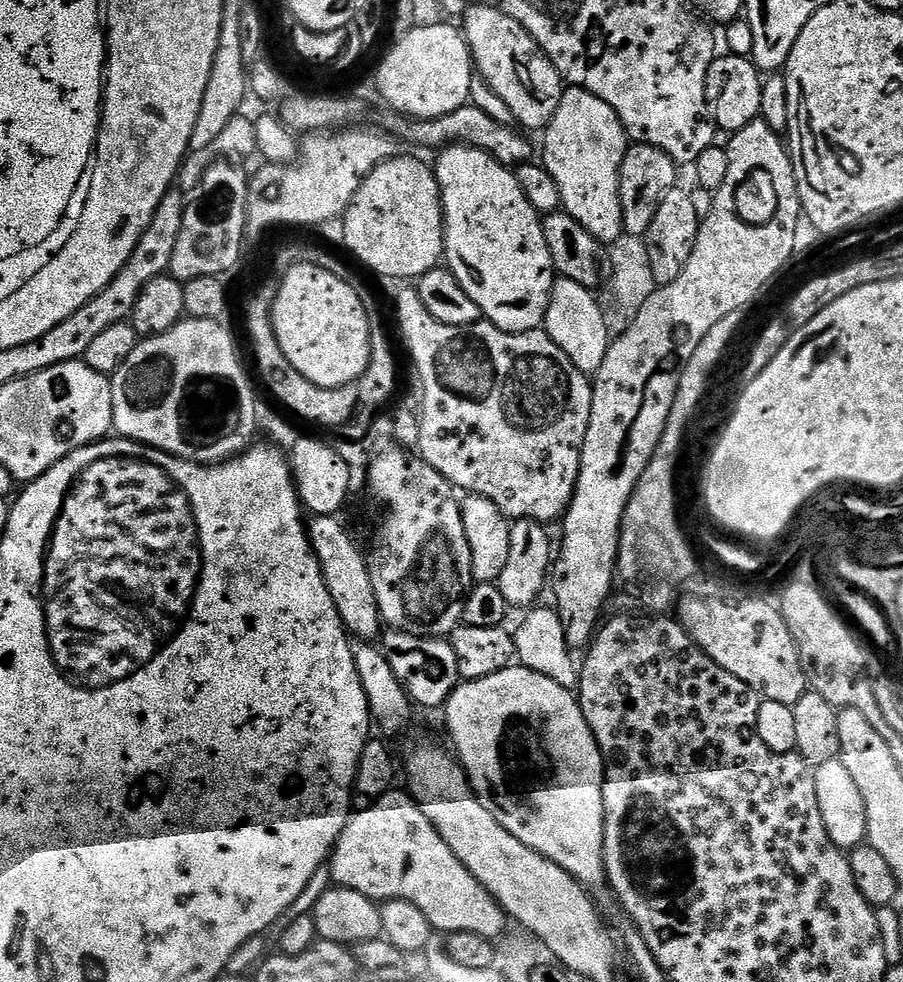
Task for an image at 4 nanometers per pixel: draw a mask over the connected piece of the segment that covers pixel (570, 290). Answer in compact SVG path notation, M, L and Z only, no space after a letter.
M557 279L552 285L548 313L544 315L543 322L548 337L564 351L570 362L585 374L595 374L600 369L610 343L604 321L605 309L600 309L599 302L592 296L595 296L593 289L584 288L573 280Z

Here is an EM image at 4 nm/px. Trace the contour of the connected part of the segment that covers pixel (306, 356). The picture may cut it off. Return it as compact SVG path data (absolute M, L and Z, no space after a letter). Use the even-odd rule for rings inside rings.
M296 265L279 277L279 283L272 324L290 366L323 388L348 388L359 376L361 379L372 359L370 313L364 309L364 296L356 293L348 280L316 265Z

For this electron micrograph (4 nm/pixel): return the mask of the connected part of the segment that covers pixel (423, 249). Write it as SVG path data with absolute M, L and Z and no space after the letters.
M397 154L391 160L384 160L375 170L368 175L362 182L362 186L358 186L358 194L354 194L354 198L350 202L347 212L342 217L342 225L344 224L344 244L369 268L372 272L377 272L380 276L393 276L396 280L404 280L400 282L412 282L421 276L425 276L431 268L437 267L441 263L444 255L444 207L440 201L440 187L436 181L436 173L431 167L428 168L420 160L415 160L412 156L403 156Z

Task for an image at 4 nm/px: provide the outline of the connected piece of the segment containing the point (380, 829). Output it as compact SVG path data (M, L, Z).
M393 790L371 808L361 808L342 830L330 857L331 883L377 902L414 902L437 933L469 932L496 942L505 935L506 913L458 862L454 850L422 814L407 791Z

